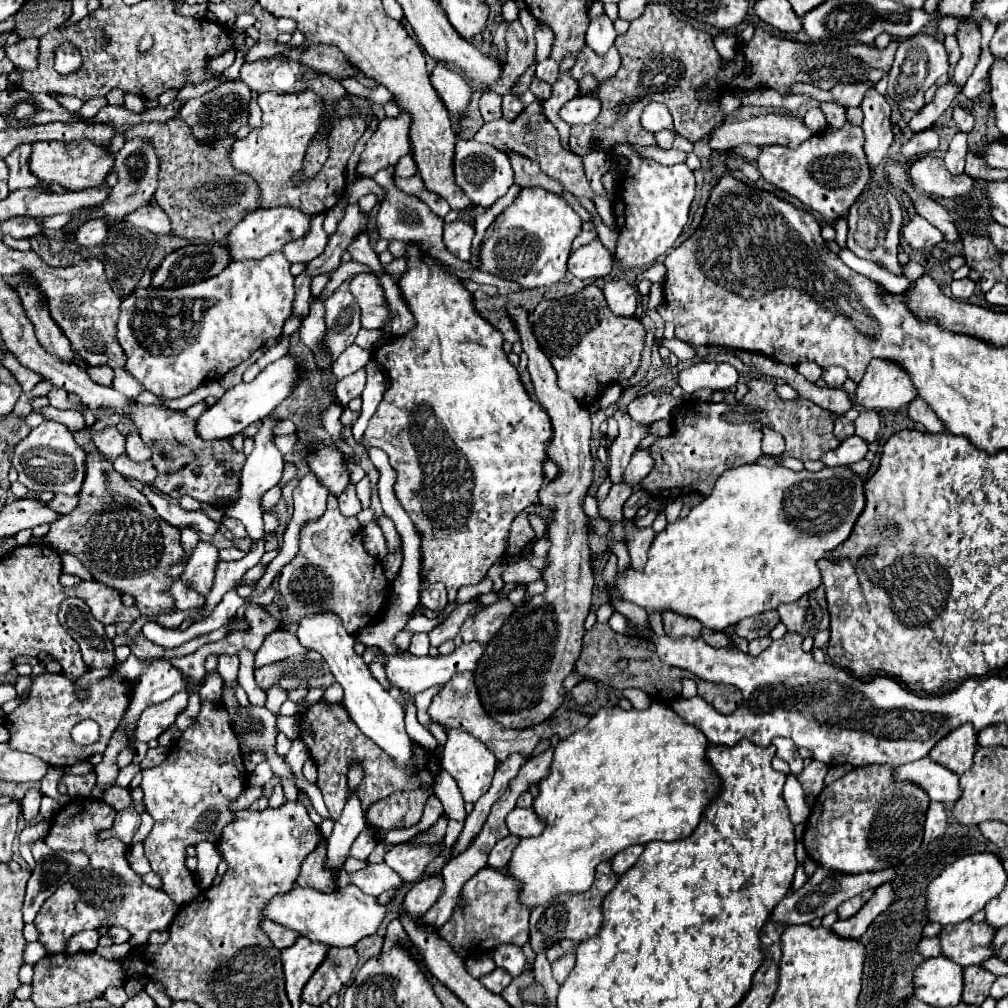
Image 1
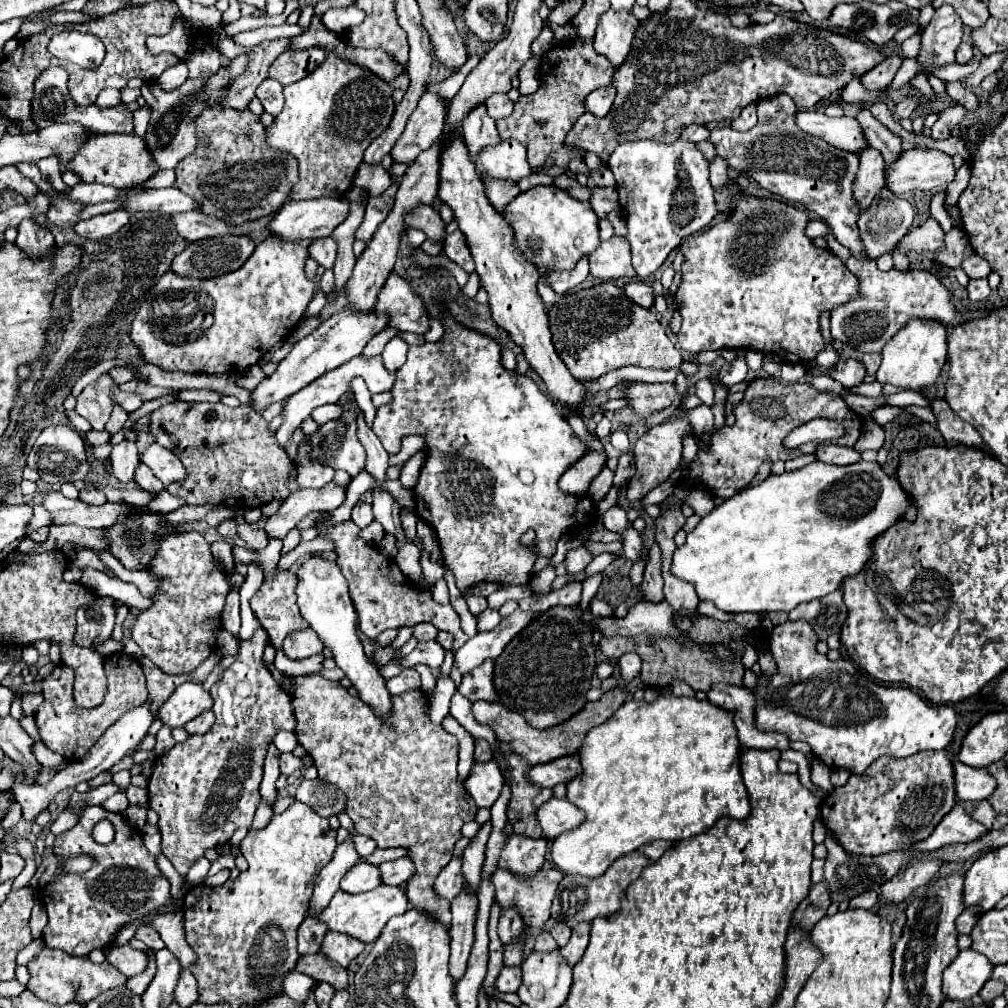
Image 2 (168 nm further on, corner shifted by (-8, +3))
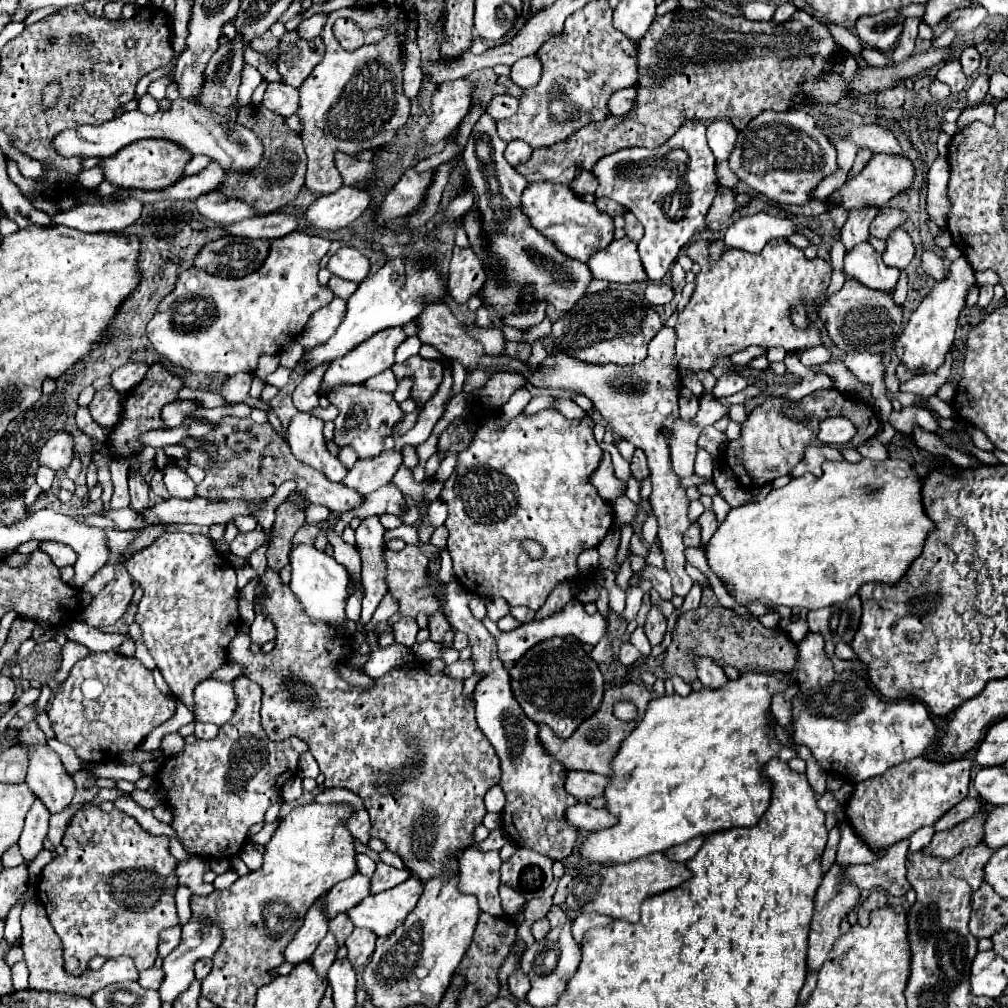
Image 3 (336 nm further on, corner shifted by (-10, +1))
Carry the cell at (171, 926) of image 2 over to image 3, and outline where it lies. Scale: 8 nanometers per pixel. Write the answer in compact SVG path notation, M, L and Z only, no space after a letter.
M200 958L196 964L194 964L194 972L196 972L196 980L202 982L206 978L206 974L210 972L212 968L212 960L210 958Z

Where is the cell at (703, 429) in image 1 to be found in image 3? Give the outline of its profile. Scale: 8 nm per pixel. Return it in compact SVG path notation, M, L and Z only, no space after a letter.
M818 390L810 396L804 396L802 400L788 400L784 396L766 396L764 404L756 406L752 414L742 424L742 432L738 440L730 440L726 464L732 468L736 478L752 488L764 486L788 472L794 470L794 466L804 456L806 446L816 444L816 432L820 420L828 416L846 416L856 426L856 436L850 442L852 448L860 446L868 438L872 438L880 426L878 414L870 410L862 400L848 400L838 390Z

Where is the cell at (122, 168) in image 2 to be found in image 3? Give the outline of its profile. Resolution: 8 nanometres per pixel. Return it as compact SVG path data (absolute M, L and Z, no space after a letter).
M136 140L108 158L100 158L98 166L104 172L104 180L120 188L140 188L140 190L162 190L172 186L184 170L184 164L190 160L190 152L182 150L168 140Z

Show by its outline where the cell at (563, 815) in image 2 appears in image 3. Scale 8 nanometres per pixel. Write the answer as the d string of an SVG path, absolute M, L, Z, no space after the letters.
M576 804L576 806L568 808L564 814L564 820L570 826L574 826L578 832L602 830L602 828L616 824L616 818L612 814L608 814L604 808L596 810L596 808L590 808L588 804Z

